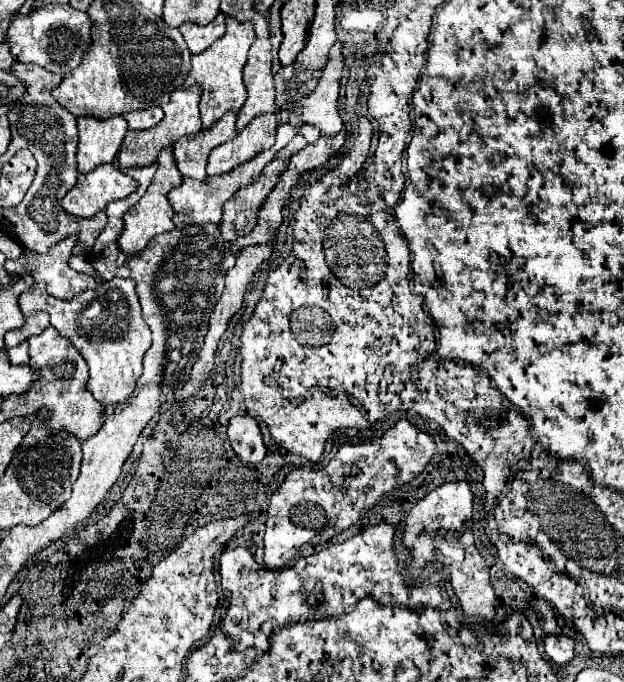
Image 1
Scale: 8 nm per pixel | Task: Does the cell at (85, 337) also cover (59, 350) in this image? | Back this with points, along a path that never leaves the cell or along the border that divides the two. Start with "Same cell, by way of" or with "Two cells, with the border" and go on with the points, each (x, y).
Two cells, with the border (50, 325), (55, 330), (58, 330), (62, 337), (69, 340), (71, 345), (79, 351), (79, 354), (87, 362), (89, 379), (86, 387), (93, 395)

